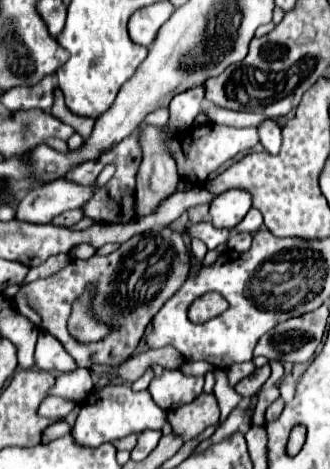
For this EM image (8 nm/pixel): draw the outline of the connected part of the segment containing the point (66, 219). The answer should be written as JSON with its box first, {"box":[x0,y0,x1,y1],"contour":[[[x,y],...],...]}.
{"box":[51,209,85,227],"contour":[[[75,209],[75,211],[67,211],[67,213],[61,213],[59,217],[55,217],[51,223],[57,225],[57,227],[73,227],[77,221],[81,221],[85,217],[85,213],[81,209]]]}

